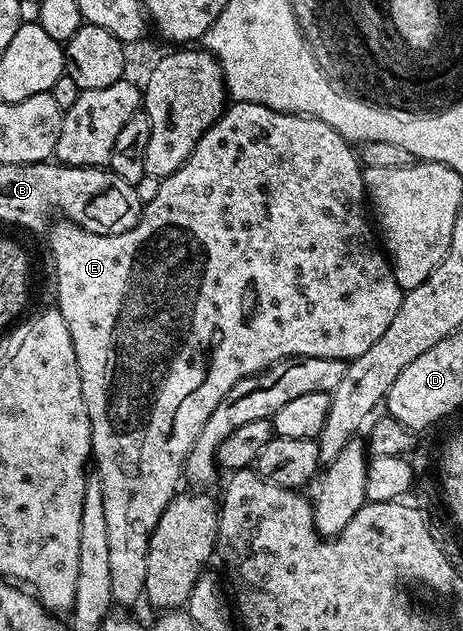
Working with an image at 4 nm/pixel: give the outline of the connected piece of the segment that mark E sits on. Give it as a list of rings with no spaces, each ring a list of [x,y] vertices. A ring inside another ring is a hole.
[[[233,101],[221,114],[220,119],[201,136],[195,151],[191,151],[189,160],[183,163],[183,167],[179,167],[179,171],[175,171],[171,176],[161,178],[161,186],[155,195],[155,199],[151,199],[151,203],[143,206],[139,223],[135,227],[131,227],[131,231],[123,231],[119,235],[100,237],[64,219],[57,219],[57,222],[53,225],[53,230],[51,230],[52,225],[48,230],[48,233],[50,232],[49,249],[53,252],[53,265],[57,268],[57,301],[55,301],[55,307],[67,323],[67,331],[71,331],[71,343],[75,347],[75,359],[79,363],[79,383],[83,387],[83,403],[87,403],[87,415],[91,419],[91,443],[93,444],[91,461],[95,466],[95,475],[103,487],[103,512],[107,519],[107,548],[111,555],[111,595],[113,596],[114,606],[133,605],[137,600],[139,602],[142,600],[145,591],[145,576],[147,575],[149,536],[155,531],[155,523],[159,523],[159,515],[163,515],[163,511],[168,507],[170,501],[177,496],[179,492],[177,484],[183,481],[185,461],[193,450],[193,444],[199,439],[207,419],[211,419],[211,411],[215,411],[215,407],[219,407],[219,403],[227,395],[227,391],[231,391],[231,387],[235,387],[235,383],[239,383],[244,377],[253,377],[256,373],[261,373],[269,366],[274,365],[276,361],[284,361],[286,357],[330,357],[331,359],[348,362],[352,358],[363,355],[363,351],[367,351],[367,347],[371,347],[371,343],[375,343],[375,339],[379,339],[379,335],[383,335],[383,331],[387,331],[387,327],[391,327],[391,319],[395,319],[395,311],[399,311],[401,306],[403,291],[395,279],[393,269],[389,265],[388,256],[379,248],[379,241],[375,236],[374,226],[371,224],[371,217],[367,212],[363,165],[355,149],[353,153],[353,149],[354,146],[345,141],[343,135],[339,135],[339,131],[327,127],[327,123],[323,123],[319,119],[303,117],[297,111],[293,113],[275,111],[263,103]]]

